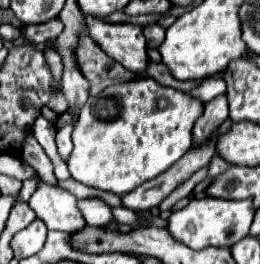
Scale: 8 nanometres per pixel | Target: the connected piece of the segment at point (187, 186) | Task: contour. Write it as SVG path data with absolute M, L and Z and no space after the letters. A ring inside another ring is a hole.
M201 168L201 170L197 170L189 180L185 180L179 188L175 188L161 204L159 204L159 212L165 212L165 210L169 210L175 202L179 202L181 198L185 198L201 180L205 180L205 176L207 176L207 168Z

